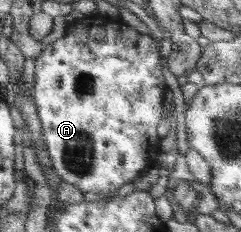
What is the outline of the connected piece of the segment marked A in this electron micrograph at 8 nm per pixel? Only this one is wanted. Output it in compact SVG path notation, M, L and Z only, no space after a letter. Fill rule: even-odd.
M84 17L69 24L65 36L58 39L54 44L48 45L44 54L35 62L35 66L37 70L34 97L36 98L36 104L38 104L42 126L44 126L43 136L50 156L52 156L54 168L64 178L64 181L78 186L85 193L104 195L115 192L118 188L138 180L142 176L142 172L146 172L148 168L159 166L162 140L158 136L158 124L164 118L164 111L166 110L164 96L166 96L166 90L169 90L168 84L166 84L166 76L164 76L164 66L162 66L162 44L160 41L158 42L150 34L142 34L136 28L130 28L130 26L122 24L122 22L88 24L88 18Z

